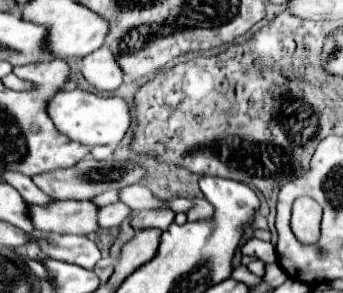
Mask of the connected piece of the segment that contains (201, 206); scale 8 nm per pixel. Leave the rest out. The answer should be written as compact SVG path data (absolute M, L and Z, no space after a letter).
M195 198L193 202L195 202L195 206L187 212L187 220L189 220L189 222L211 220L211 216L213 216L213 206L211 206L207 200L203 200L203 198Z

